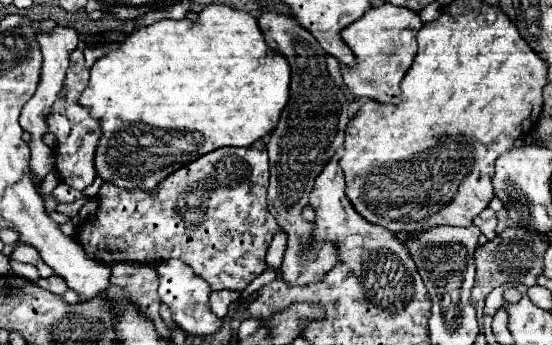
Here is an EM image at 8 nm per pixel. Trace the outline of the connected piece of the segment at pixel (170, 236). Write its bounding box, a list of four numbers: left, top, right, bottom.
[79,141,279,291]

